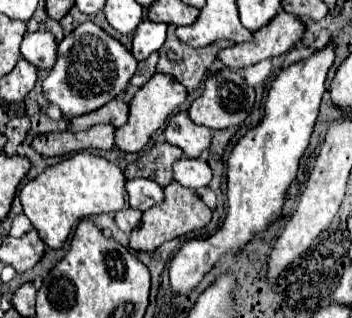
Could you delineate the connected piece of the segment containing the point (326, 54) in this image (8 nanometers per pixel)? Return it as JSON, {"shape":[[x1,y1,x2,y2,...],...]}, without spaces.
{"shape":[[330,42,308,58,282,68,274,78,266,96,264,118,236,142,228,156,228,212,224,224,204,240,196,238,186,242,170,262,170,284,176,294,188,294,194,290,204,274,210,272,210,268,220,260,220,256,236,254,248,240,252,240,282,214,286,190,294,182,298,162,310,142,320,100,326,90,326,74,334,64,334,52,336,42]]}

